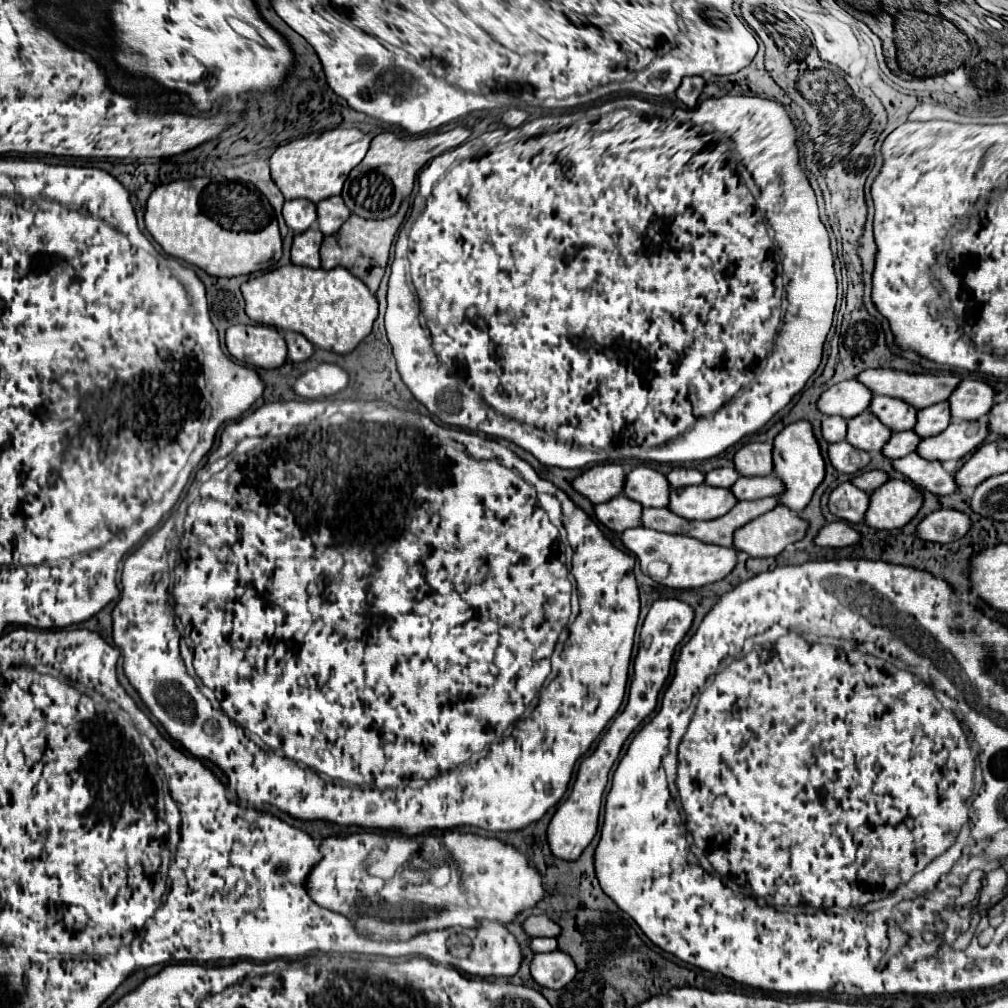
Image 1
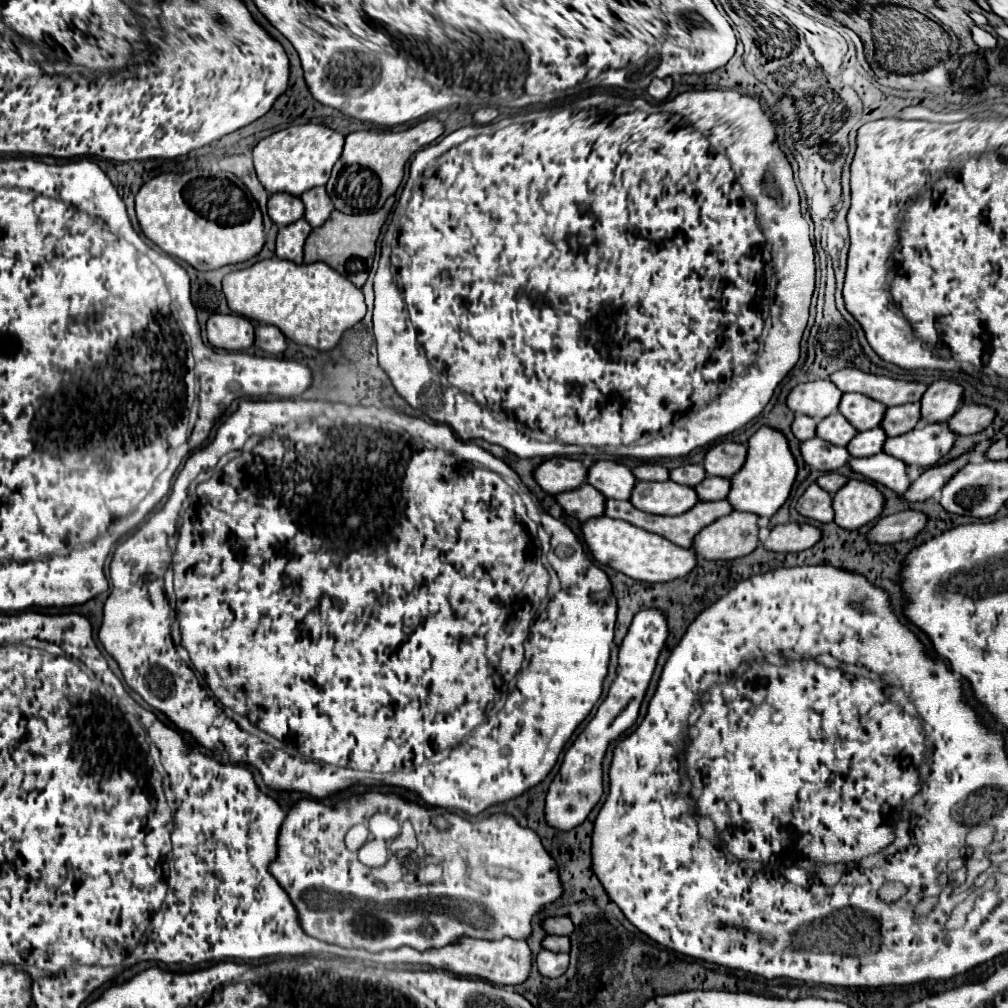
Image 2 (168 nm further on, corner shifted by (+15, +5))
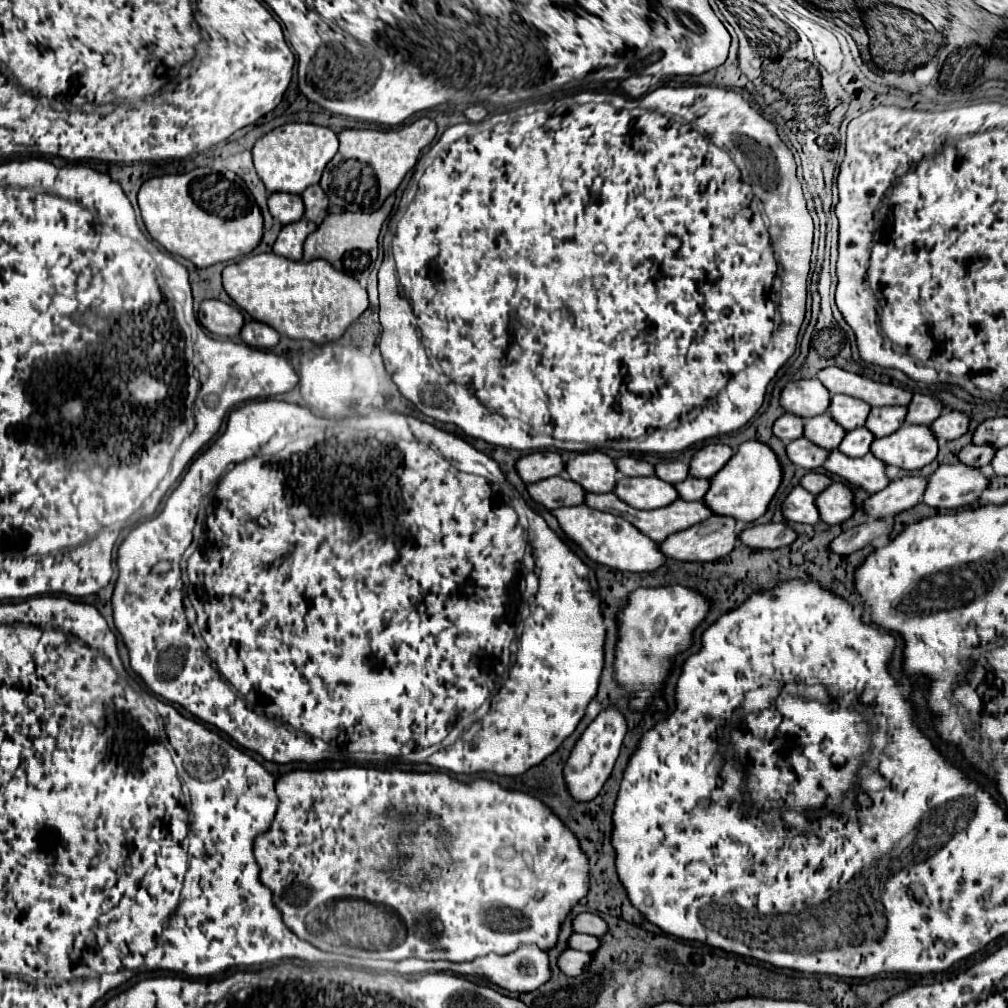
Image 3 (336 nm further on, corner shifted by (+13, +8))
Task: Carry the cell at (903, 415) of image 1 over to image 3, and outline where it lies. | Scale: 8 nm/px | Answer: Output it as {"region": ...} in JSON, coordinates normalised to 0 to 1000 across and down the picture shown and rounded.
{"region":[[[825,392],[821,408],[833,424],[843,428],[843,426],[855,424],[859,420],[859,414],[863,410],[863,402],[853,396],[841,394],[841,392]]]}

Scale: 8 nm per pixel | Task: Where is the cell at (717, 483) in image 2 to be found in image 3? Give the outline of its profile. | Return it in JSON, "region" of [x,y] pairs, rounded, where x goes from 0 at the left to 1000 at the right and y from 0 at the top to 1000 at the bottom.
{"region":[[[687,473],[669,481],[673,493],[679,497],[696,497],[702,483],[704,483],[704,479],[700,475],[687,475]]]}

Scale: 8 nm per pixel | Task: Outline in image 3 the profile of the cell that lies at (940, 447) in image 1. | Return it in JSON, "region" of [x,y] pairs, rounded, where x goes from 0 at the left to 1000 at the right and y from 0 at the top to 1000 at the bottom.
{"region":[[[897,420],[895,426],[887,428],[885,432],[867,436],[863,447],[879,461],[905,467],[927,457],[931,449],[931,438],[927,436],[923,424]]]}

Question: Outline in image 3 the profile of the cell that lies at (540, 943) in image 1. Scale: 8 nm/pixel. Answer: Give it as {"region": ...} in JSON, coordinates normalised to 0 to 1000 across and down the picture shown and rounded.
{"region":[[[569,926],[565,930],[565,939],[573,941],[573,943],[581,943],[581,945],[589,945],[595,939],[595,932],[587,930],[587,928],[579,928],[579,926]]]}

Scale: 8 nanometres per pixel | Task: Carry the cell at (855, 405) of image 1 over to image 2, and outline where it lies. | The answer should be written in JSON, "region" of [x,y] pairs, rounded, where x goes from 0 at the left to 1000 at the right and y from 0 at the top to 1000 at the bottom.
{"region":[[[808,377],[792,381],[782,393],[782,405],[790,411],[800,411],[806,415],[819,415],[831,407],[835,389],[823,377]]]}

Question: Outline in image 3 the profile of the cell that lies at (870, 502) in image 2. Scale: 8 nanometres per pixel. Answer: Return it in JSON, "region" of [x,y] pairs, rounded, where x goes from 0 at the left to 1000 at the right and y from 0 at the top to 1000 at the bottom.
{"region":[[[823,479],[810,491],[813,517],[819,521],[833,521],[847,509],[847,491],[839,479]]]}

